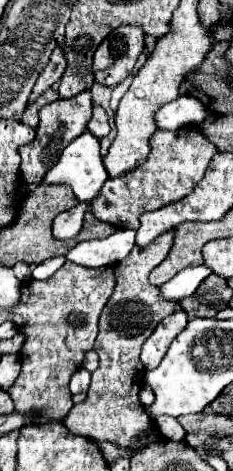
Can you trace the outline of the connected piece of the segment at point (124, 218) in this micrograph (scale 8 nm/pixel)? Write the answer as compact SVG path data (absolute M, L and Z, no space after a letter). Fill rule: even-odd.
M182 127L176 131L156 131L150 137L150 153L148 159L122 177L108 179L102 187L102 193L90 205L94 217L106 221L118 229L136 229L138 217L148 211L156 211L168 203L174 203L186 197L196 183L204 177L204 171L216 153L216 147L196 129Z

